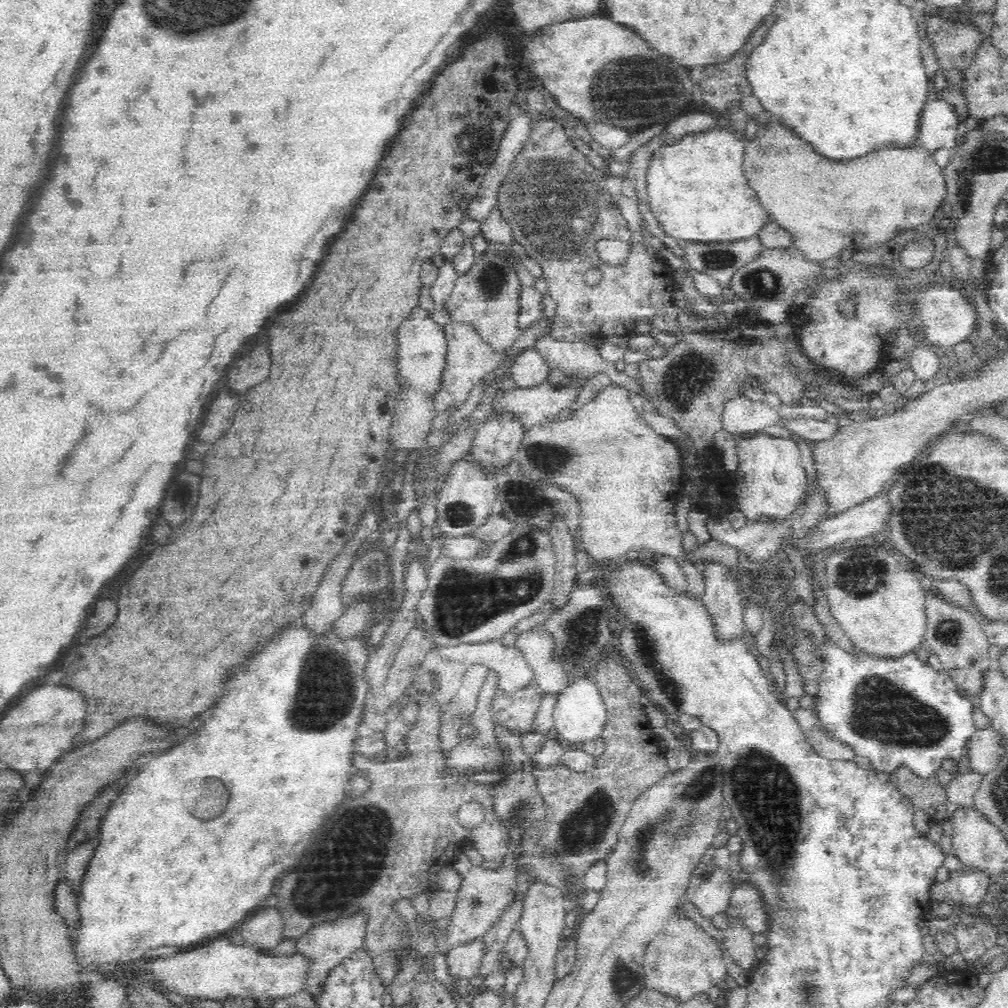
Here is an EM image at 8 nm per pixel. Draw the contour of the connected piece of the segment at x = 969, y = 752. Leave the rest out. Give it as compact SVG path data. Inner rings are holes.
M992 727L977 729L966 744L965 768L980 774L986 774L996 768L1000 762L1000 737Z

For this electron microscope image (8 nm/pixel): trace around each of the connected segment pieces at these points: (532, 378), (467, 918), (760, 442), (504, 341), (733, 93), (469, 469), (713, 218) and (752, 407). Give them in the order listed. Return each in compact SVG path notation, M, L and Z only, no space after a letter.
M536 347L524 349L512 362L508 380L510 384L528 388L542 384L550 376L550 367Z
M457 851L450 860L449 867L461 875L461 885L456 895L456 907L454 908L446 936L437 938L438 950L446 954L455 947L471 942L475 939L483 939L488 930L494 926L498 918L511 906L514 898L514 863L511 857L503 861L498 870L485 869L483 866L475 867L470 863L466 852Z
M754 434L754 436L739 438L737 442L737 456L739 468L744 473L744 484L734 489L734 508L739 515L744 514L746 520L752 522L760 514L773 516L777 520L789 518L792 512L798 509L805 493L807 492L806 468L802 466L802 452L794 439L776 438L768 434Z
M488 248L486 252L477 256L466 274L456 278L444 307L450 319L471 324L488 344L493 345L494 350L506 350L516 342L521 333L518 320L522 287L512 262L502 252Z
M764 18L762 26L752 32L752 36L745 42L746 46L736 52L730 62L716 64L716 66L704 66L704 79L700 82L700 90L703 92L702 100L715 111L727 112L727 106L733 101L747 98L751 95L751 87L745 74L745 64L748 54L756 46L764 42L764 34L768 32L768 26L772 26L772 18Z
M458 460L440 486L434 506L437 511L436 523L443 535L470 535L475 528L483 526L490 514L498 510L496 481L493 476L487 475L477 462Z
M724 128L724 130L697 131L684 134L678 142L660 146L648 164L646 172L646 190L650 202L650 210L659 222L666 235L673 237L680 243L685 242L732 242L738 239L758 236L765 248L792 247L793 239L785 230L768 222L768 212L756 202L752 188L748 186L742 174L742 160L744 160L744 140L740 140L737 133Z
M738 397L726 404L723 410L723 430L736 438L746 433L755 433L778 423L778 410L769 404Z

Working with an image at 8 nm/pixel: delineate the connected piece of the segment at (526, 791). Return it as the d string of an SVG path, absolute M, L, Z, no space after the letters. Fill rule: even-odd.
M508 772L505 778L501 778L494 788L495 810L497 817L504 823L504 820L512 814L512 808L518 806L520 800L529 802L530 814L523 822L523 830L526 831L528 824L534 818L541 818L544 814L544 801L538 789L536 781L530 773Z

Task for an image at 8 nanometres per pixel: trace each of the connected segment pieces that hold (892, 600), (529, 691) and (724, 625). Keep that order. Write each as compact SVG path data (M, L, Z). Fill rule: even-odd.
M874 546L828 552L824 559L830 614L858 649L883 659L897 659L923 646L927 593L903 560Z
M532 680L526 688L516 692L504 692L499 685L492 696L492 723L506 726L514 736L524 740L528 734L535 733L535 721L544 691Z
M707 562L701 567L705 579L705 593L701 598L714 623L718 641L748 638L743 621L742 598L734 582L731 568L718 562Z

